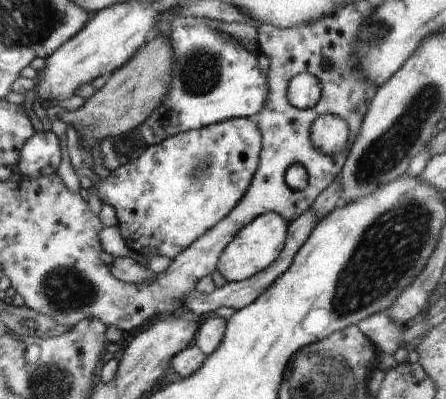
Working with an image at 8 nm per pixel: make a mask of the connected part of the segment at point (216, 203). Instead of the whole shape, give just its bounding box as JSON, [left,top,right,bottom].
[91,119,261,260]

